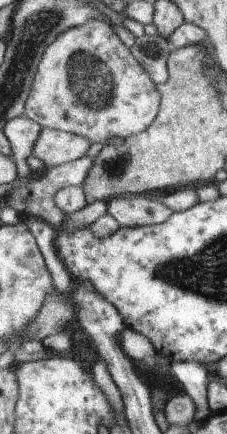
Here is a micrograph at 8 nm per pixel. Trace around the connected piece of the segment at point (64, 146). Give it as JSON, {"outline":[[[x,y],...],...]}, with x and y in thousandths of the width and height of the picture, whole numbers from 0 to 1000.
{"outline":[[[198,293],[176,304],[150,341],[150,359],[172,364],[216,389],[278,376],[366,364],[405,323],[366,311]]]}

